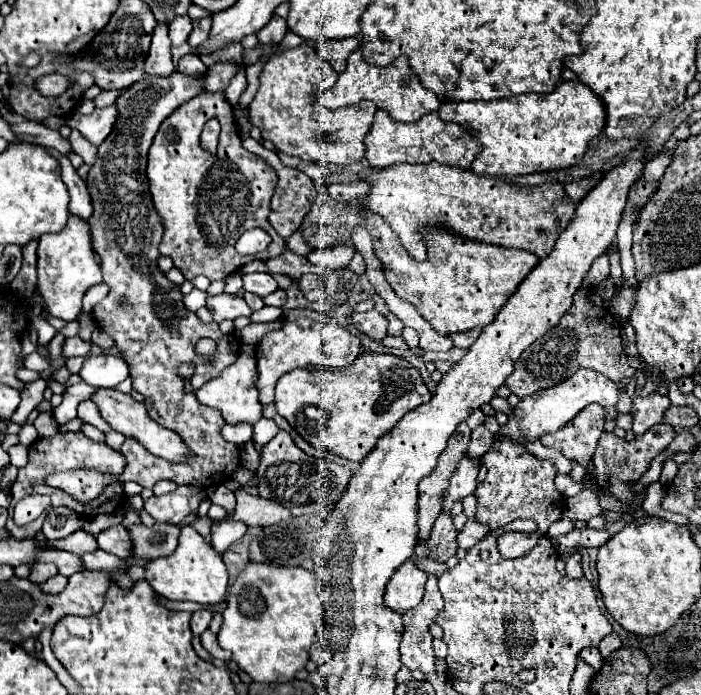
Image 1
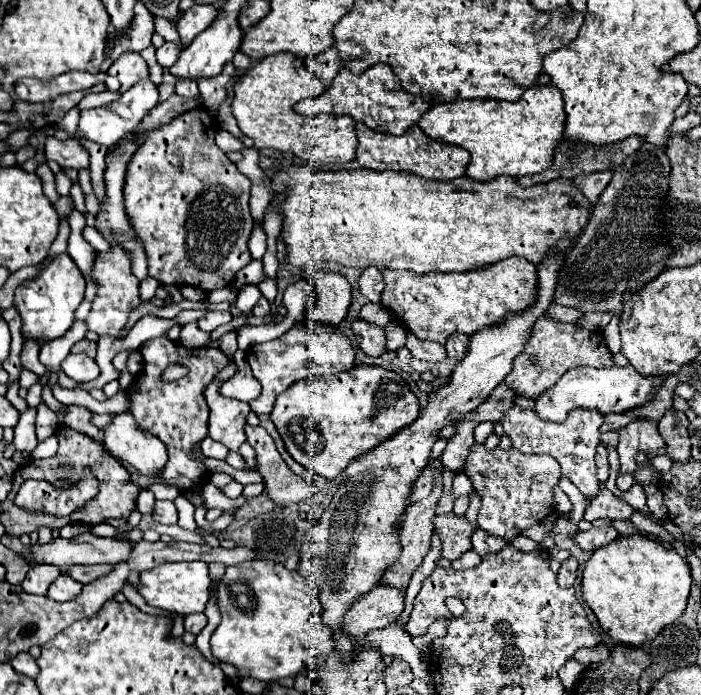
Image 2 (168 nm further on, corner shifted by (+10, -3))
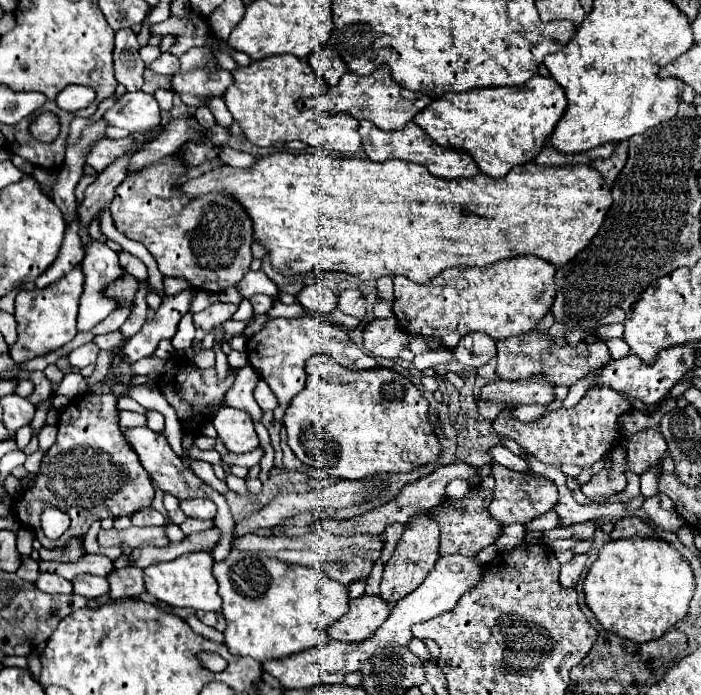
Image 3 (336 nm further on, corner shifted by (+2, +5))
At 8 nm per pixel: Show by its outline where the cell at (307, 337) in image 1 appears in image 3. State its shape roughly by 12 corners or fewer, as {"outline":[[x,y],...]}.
{"outline":[[324,317],[270,319],[246,343],[254,371],[280,403],[306,385],[306,361],[330,355],[376,369]]}

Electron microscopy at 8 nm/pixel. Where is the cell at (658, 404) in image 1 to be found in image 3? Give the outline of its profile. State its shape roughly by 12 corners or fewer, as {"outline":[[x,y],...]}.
{"outline":[[660,431],[628,441],[628,469],[642,475],[666,457]]}

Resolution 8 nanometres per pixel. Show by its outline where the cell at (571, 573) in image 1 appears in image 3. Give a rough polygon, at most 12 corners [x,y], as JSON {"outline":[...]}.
{"outline":[[574,555],[560,567],[560,585],[574,587],[586,555]]}

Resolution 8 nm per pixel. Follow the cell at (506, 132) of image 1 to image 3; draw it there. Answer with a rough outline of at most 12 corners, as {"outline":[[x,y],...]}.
{"outline":[[552,77],[444,93],[414,117],[488,177],[534,161],[568,101]]}

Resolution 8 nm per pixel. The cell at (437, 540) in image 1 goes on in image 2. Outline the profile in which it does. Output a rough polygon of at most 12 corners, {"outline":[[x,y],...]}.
{"outline":[[438,515],[434,531],[442,557],[458,559],[470,549],[474,527],[464,517]]}

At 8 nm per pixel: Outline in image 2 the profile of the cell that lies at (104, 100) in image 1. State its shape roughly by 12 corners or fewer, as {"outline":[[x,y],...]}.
{"outline":[[138,53],[122,54],[107,74],[121,82],[125,93],[149,76],[148,66]]}

